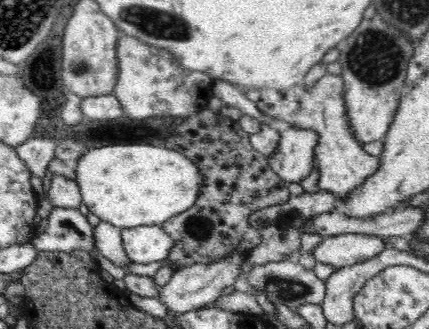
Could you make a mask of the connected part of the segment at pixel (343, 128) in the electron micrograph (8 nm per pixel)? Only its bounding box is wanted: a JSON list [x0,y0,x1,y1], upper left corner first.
[235,74,380,204]

